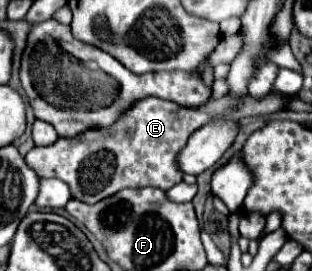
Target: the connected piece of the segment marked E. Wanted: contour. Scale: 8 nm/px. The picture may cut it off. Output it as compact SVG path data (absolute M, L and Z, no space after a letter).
M273 90L259 100L251 96L247 96L245 100L223 96L191 110L169 100L147 96L133 104L133 108L129 108L113 124L113 128L91 128L75 138L57 138L51 146L35 146L27 152L25 162L41 178L63 180L71 188L73 198L89 204L95 204L123 188L155 186L159 190L169 190L183 180L177 156L179 150L183 150L183 146L187 144L187 138L193 134L193 130L201 128L213 118L241 120L247 116L279 112L285 108L285 100L285 94Z

